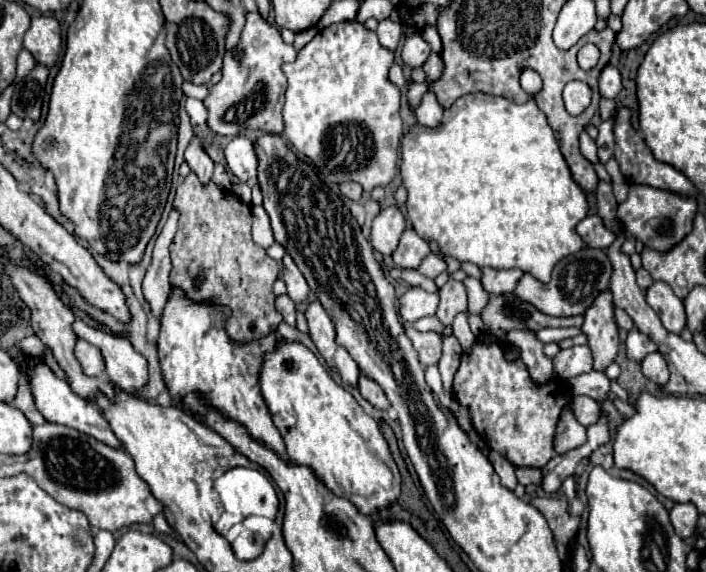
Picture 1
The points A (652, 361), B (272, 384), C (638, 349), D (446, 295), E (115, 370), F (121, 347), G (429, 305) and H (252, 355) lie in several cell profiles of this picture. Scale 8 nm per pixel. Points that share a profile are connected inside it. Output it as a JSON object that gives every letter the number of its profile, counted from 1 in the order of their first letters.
{"A":1,"B":2,"C":3,"D":4,"E":5,"F":5,"G":6,"H":7}

